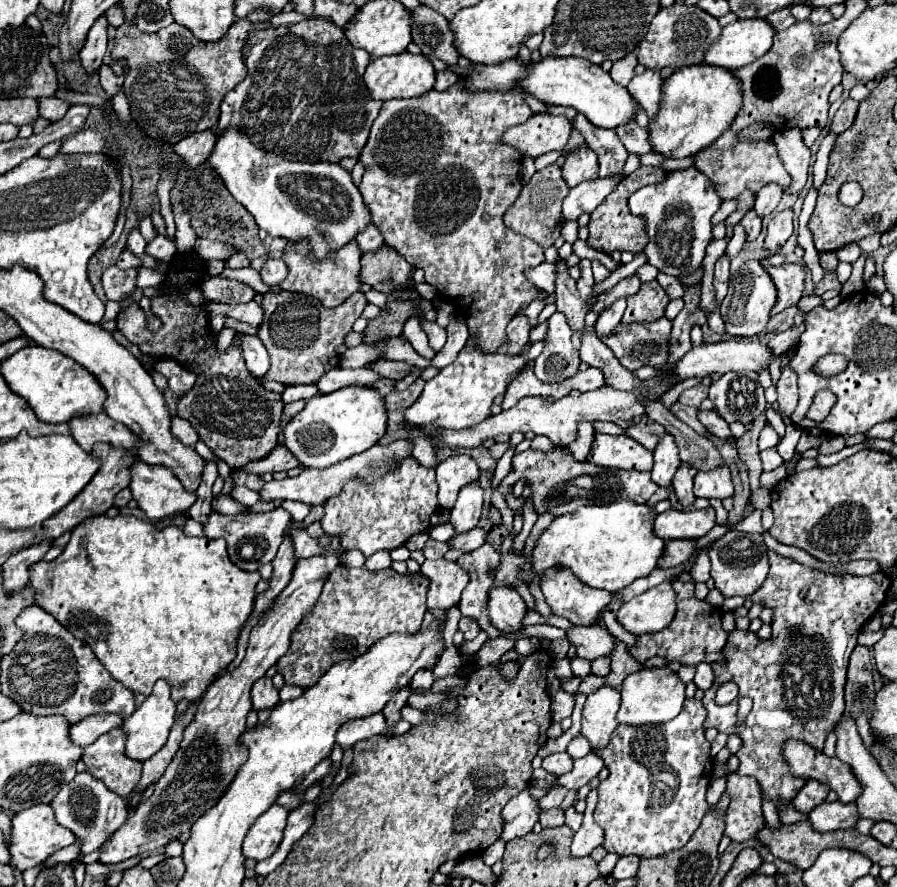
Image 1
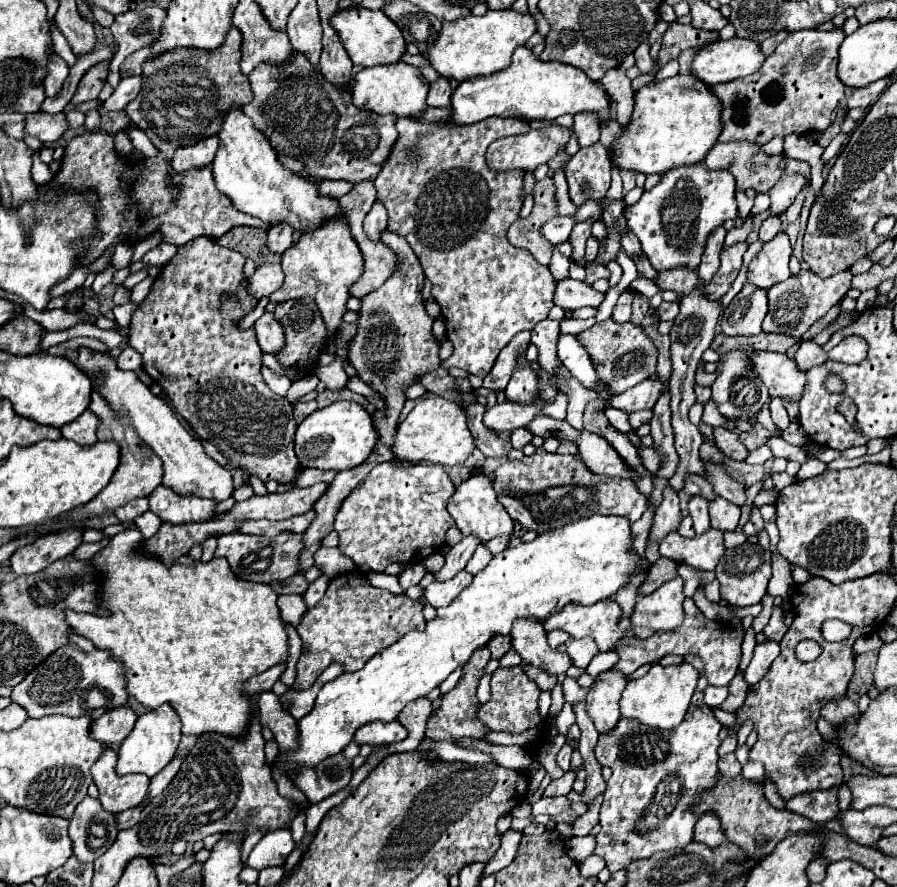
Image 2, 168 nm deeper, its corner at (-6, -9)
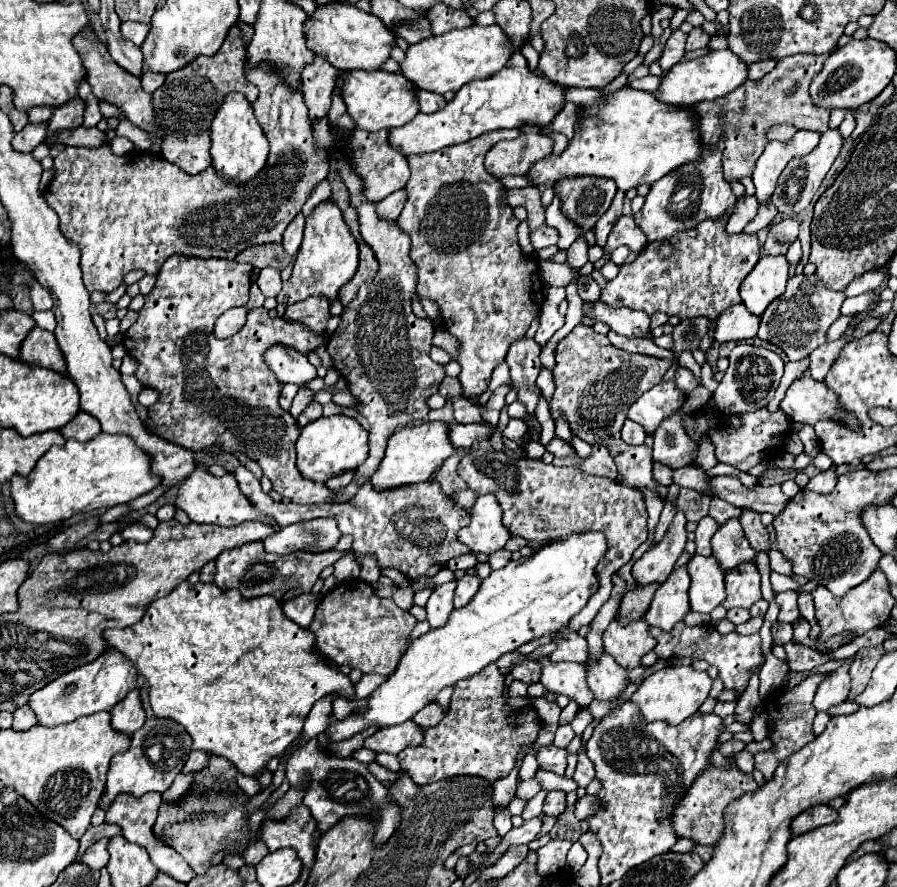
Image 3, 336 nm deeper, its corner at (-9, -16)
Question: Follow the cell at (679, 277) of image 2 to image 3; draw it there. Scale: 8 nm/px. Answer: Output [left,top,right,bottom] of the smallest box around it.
[592,216,762,320]

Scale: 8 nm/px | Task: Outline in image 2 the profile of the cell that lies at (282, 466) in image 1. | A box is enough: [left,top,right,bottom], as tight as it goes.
[293,467,333,487]

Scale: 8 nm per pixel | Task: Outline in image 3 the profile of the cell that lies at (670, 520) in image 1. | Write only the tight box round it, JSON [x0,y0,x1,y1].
[688,556,726,614]

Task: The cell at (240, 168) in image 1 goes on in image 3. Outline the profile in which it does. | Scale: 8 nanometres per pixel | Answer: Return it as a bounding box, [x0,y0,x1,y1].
[210,92,268,184]

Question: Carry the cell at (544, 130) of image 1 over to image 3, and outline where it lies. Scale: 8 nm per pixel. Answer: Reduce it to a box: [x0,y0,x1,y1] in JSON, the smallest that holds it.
[484,132,552,176]

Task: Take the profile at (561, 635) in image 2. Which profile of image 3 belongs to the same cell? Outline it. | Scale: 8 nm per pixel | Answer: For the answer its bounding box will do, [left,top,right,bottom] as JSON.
[458,448,648,630]

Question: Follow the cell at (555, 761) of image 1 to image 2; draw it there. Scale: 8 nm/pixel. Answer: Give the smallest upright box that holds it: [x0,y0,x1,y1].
[545,771,575,797]

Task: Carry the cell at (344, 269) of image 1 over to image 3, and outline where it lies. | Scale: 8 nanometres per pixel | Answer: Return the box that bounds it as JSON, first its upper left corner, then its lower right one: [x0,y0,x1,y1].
[276,200,358,304]

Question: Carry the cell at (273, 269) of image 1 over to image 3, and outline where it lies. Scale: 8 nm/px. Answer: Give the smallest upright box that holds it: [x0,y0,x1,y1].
[258,268,282,298]

